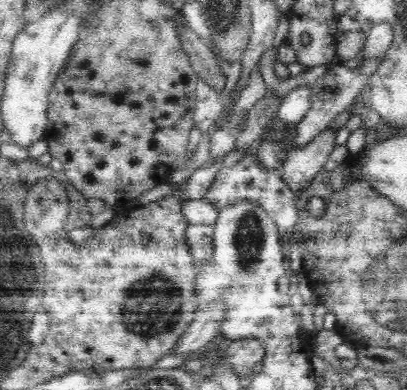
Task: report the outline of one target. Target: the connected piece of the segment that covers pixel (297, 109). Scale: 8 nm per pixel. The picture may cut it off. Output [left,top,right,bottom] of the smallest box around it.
[278,87,311,127]

